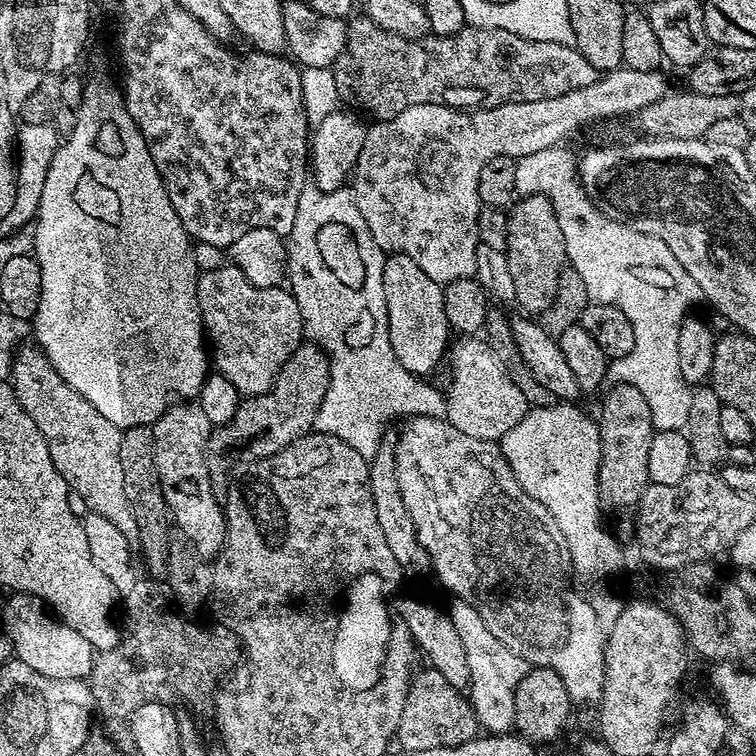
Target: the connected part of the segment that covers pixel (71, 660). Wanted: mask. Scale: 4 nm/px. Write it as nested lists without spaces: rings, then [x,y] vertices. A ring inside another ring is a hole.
[[[12,598],[12,601],[4,608],[3,635],[7,637],[11,655],[19,663],[25,664],[30,670],[42,674],[46,678],[58,678],[59,680],[79,680],[87,677],[92,670],[94,649],[82,634],[60,623],[51,615],[43,616],[31,608],[31,603],[20,598]]]

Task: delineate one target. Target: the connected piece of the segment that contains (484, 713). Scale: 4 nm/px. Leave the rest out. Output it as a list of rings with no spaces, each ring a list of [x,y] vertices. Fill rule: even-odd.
[[[480,640],[467,641],[466,662],[469,664],[470,683],[466,696],[476,715],[477,725],[488,734],[508,734],[513,731],[514,690],[518,682],[528,673],[529,664],[512,652],[507,652],[502,645],[492,642],[483,644]],[[489,644],[489,645],[488,645]]]

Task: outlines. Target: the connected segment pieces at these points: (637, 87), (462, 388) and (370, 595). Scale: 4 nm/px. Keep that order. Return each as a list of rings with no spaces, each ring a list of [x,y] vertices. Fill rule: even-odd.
[[[621,66],[612,72],[603,73],[602,78],[590,86],[570,90],[560,98],[518,102],[473,111],[471,114],[455,108],[423,104],[402,110],[402,114],[389,120],[373,123],[368,128],[366,142],[362,142],[362,154],[358,154],[358,162],[350,177],[356,212],[364,219],[373,242],[385,254],[412,260],[432,282],[447,286],[455,280],[475,277],[476,251],[472,249],[472,240],[482,236],[479,230],[482,205],[478,198],[482,166],[486,166],[490,158],[519,158],[563,145],[564,139],[583,124],[596,124],[599,120],[612,120],[615,116],[635,116],[642,110],[642,106],[651,106],[658,102],[658,98],[668,95],[670,85],[662,73],[660,70],[635,72]]]
[[[464,338],[460,345],[456,349],[451,349],[450,358],[452,354],[452,385],[446,388],[446,419],[448,423],[453,424],[455,428],[463,436],[469,436],[475,440],[482,440],[487,442],[499,442],[507,432],[514,430],[514,426],[518,426],[518,422],[524,417],[525,412],[529,411],[530,405],[527,400],[524,399],[524,395],[518,390],[518,386],[514,386],[514,382],[510,382],[510,378],[502,370],[502,366],[498,366],[498,362],[494,362],[494,356],[490,354],[488,345],[484,343],[480,338]]]
[[[369,574],[351,581],[346,592],[348,605],[334,624],[340,630],[340,637],[336,640],[336,668],[345,684],[355,685],[355,688],[372,684],[380,661],[383,634],[394,629],[394,622],[388,617],[388,604],[384,601],[384,584],[378,577]]]

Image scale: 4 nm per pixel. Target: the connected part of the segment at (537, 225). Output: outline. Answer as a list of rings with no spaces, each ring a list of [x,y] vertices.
[[[526,196],[511,205],[506,216],[507,226],[503,247],[510,266],[510,278],[514,278],[515,303],[528,311],[525,313],[539,314],[554,302],[560,277],[566,268],[564,239],[556,215],[545,197]]]

